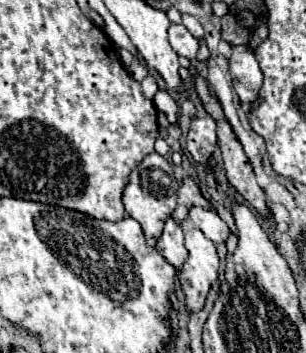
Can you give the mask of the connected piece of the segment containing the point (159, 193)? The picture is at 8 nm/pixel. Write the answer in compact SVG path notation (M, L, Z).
M157 152L149 154L133 170L133 174L129 178L129 184L125 186L125 192L123 192L123 204L125 204L127 214L141 224L143 234L147 238L159 238L161 236L165 220L173 214L173 210L177 206L177 188L179 188L179 184L173 176L173 166L169 164L167 158L163 158Z

